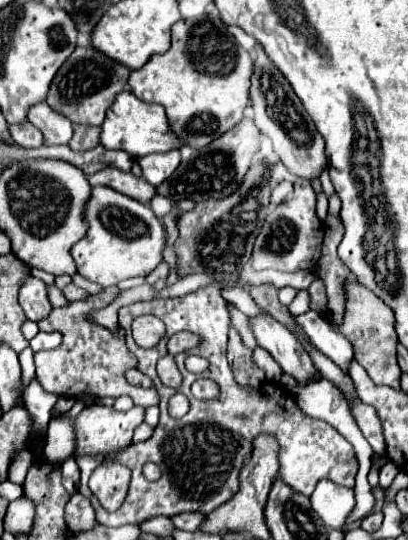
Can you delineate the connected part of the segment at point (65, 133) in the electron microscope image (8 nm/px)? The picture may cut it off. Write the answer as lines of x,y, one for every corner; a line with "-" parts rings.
44,101
30,107
28,119
42,131
46,145
68,145
72,139
72,123
64,115
52,111

